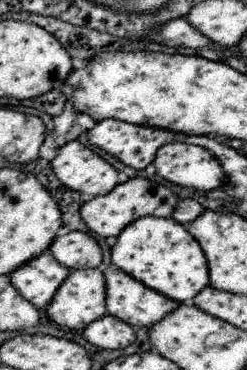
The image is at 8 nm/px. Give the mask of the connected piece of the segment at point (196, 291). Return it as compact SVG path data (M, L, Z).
M141 217L125 227L112 247L111 260L117 268L145 286L180 303L191 303L211 283L211 269L199 241L171 217Z

